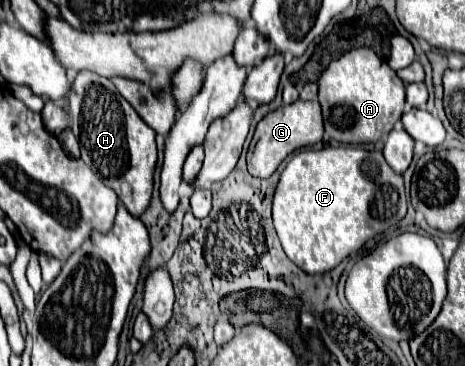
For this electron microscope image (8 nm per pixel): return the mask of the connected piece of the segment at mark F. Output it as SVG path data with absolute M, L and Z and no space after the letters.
M325 147L297 153L281 173L273 197L273 225L287 257L305 273L327 273L365 241L407 213L403 175L391 171L381 151Z

